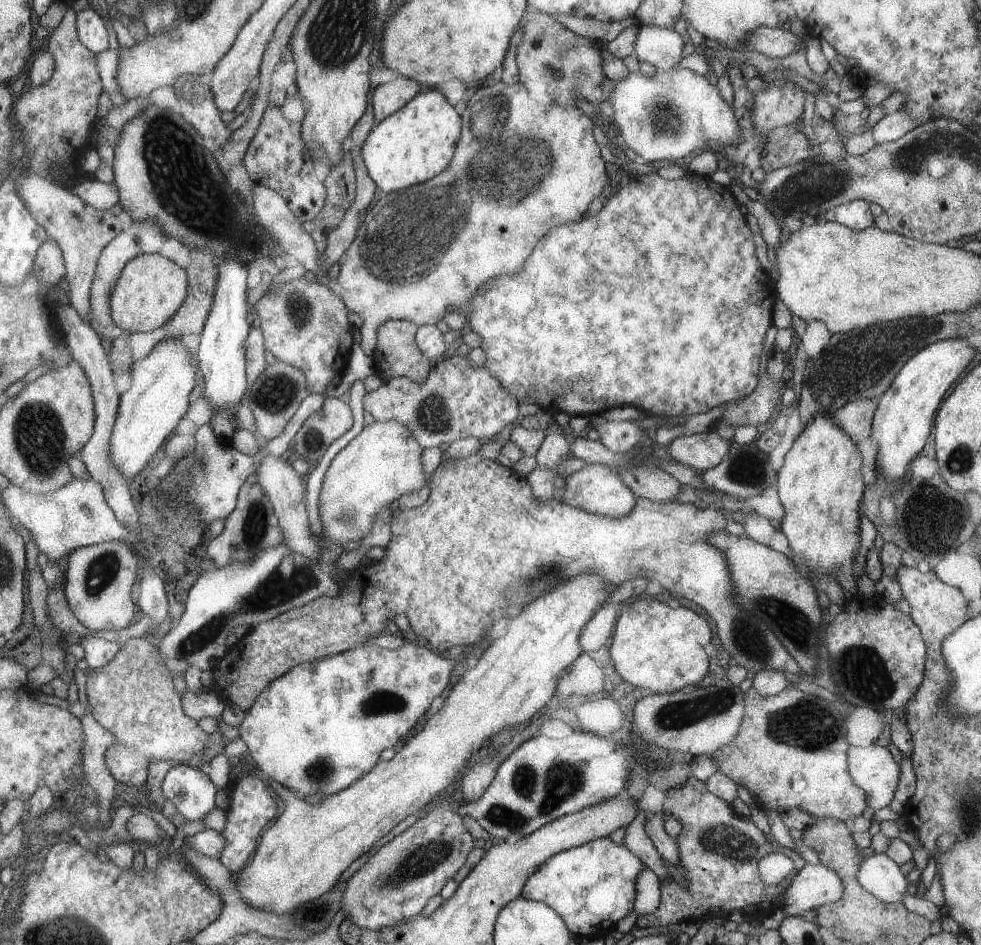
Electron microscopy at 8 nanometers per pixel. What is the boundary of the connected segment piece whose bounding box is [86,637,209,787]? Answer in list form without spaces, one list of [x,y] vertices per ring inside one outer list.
[[[129,638],[121,644],[119,654],[107,666],[89,669],[86,675],[86,694],[94,719],[115,736],[115,743],[107,748],[104,759],[117,783],[125,782],[127,787],[146,784],[148,766],[153,760],[172,759],[180,762],[201,760],[209,736],[200,730],[195,719],[188,718],[184,714],[180,696],[173,688],[169,672],[159,660],[156,648],[145,638]]]

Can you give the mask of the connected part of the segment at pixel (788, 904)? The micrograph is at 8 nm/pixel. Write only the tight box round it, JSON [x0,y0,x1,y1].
[780,864,843,916]

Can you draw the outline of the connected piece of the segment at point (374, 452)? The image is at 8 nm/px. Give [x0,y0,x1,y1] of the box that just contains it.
[317,420,423,546]

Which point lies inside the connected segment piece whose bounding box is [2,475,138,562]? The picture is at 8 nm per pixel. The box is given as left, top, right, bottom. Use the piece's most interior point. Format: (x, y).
(78, 515)

